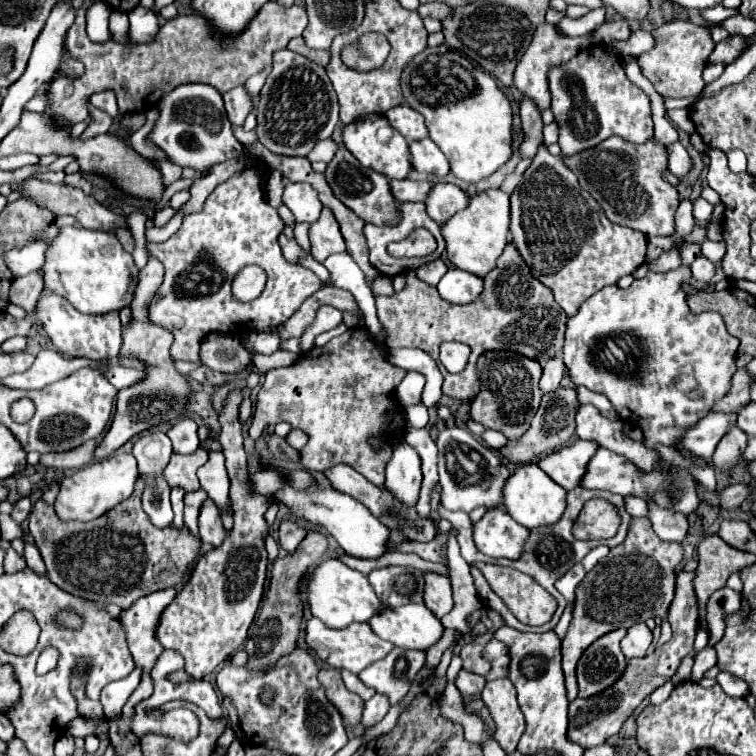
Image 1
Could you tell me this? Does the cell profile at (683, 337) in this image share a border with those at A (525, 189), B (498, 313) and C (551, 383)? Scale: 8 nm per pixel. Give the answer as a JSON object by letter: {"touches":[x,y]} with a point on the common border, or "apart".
{"A":{"touches":[590,296]},"B":{"touches":[564,336]},"C":{"touches":[564,364]}}

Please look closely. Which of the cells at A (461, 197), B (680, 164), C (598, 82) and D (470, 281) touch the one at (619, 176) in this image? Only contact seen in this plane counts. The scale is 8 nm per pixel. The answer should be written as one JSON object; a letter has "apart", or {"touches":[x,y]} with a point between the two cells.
{"A":"apart","B":{"touches":[667,157]},"C":{"touches":[605,139]},"D":"apart"}

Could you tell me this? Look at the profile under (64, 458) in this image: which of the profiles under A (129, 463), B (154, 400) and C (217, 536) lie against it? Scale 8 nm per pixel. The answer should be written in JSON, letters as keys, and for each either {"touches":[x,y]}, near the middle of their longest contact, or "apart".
{"A":{"touches":[84,466]},"B":{"touches":[94,450]},"C":"apart"}

